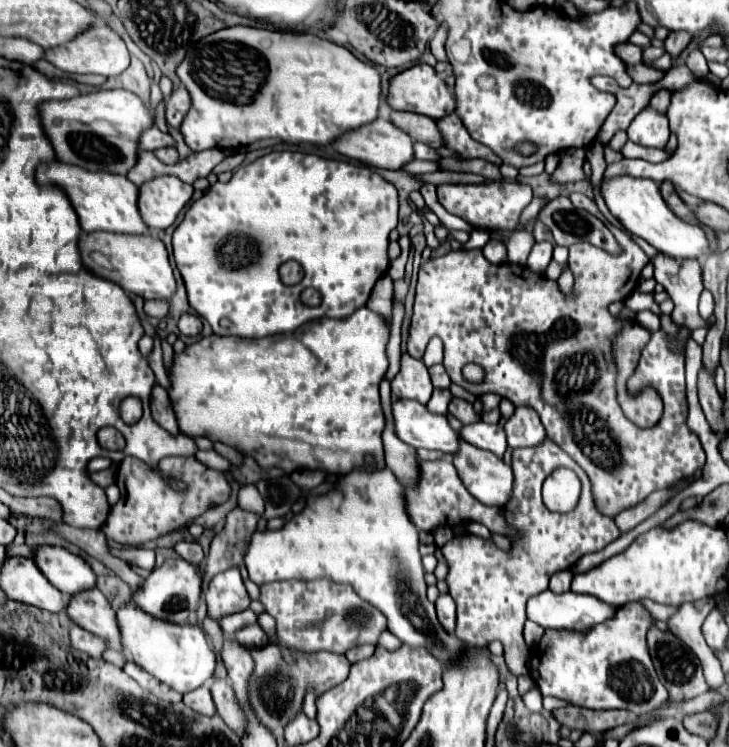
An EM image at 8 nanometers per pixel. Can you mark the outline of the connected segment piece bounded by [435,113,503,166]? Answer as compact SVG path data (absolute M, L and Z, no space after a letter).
M449 113L437 119L435 123L437 123L437 129L441 131L445 147L457 152L462 158L483 158L497 166L503 163L491 149L471 138L455 113Z

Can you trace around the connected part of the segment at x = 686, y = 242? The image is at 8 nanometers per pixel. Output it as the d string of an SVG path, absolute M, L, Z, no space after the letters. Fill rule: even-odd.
M625 177L625 179L603 179L601 181L601 197L607 209L637 237L643 237L657 251L667 253L671 257L683 259L701 259L705 249L709 249L705 233L697 225L689 225L673 215L659 193L659 185L653 179L645 177Z

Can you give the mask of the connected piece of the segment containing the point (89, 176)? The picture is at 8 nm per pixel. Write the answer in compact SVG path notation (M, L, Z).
M53 159L53 161L37 167L37 183L59 185L59 189L65 189L63 193L67 195L69 203L73 205L73 209L79 217L79 225L85 233L91 233L91 231L131 233L131 235L151 233L149 227L143 223L139 209L137 209L139 189L123 175L85 171L77 165L69 165L69 163L63 163L59 159Z

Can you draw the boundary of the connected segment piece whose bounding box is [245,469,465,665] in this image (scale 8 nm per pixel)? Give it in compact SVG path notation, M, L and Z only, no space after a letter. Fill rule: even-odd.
M353 469L339 479L339 485L329 489L325 495L311 495L301 513L285 523L283 529L255 533L245 555L245 566L249 577L257 583L273 583L281 579L331 579L337 583L351 585L357 595L377 607L389 619L389 631L395 633L409 647L427 647L441 665L453 663L461 657L465 643L455 635L445 633L435 615L435 605L427 599L427 585L423 579L423 565L419 553L419 529L407 515L405 489L397 483L397 477L389 469L365 471Z

